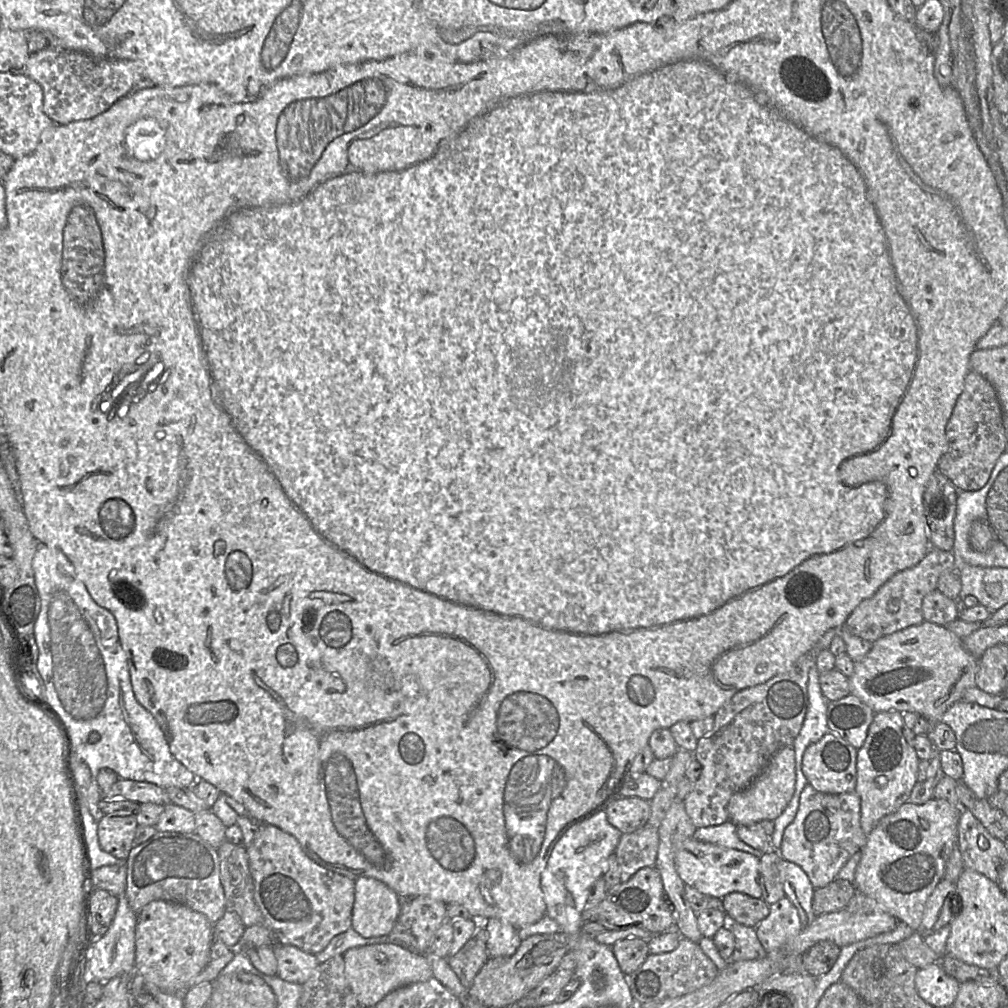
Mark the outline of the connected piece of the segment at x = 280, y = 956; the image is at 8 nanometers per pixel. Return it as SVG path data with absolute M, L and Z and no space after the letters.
M276 943L272 949L277 960L277 976L287 982L303 985L319 964L315 954L292 945Z

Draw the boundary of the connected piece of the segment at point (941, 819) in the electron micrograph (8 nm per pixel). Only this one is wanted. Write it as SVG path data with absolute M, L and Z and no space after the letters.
M933 798L925 804L903 804L896 812L882 818L867 836L861 849L861 859L855 871L853 885L857 891L876 901L899 922L917 931L926 901L937 884L943 879L947 860L957 844L957 827L961 807L943 799Z

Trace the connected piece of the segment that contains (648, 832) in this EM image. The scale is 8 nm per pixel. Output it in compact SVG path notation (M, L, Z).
M644 825L632 833L622 833L615 849L620 881L626 882L641 868L654 867L658 847L658 827Z

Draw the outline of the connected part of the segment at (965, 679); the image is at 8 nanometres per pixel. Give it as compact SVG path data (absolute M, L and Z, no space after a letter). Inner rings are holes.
M922 623L885 635L873 642L869 652L858 662L850 681L850 693L874 713L913 712L932 725L964 693L976 686L979 659L963 645L962 639L944 625Z

